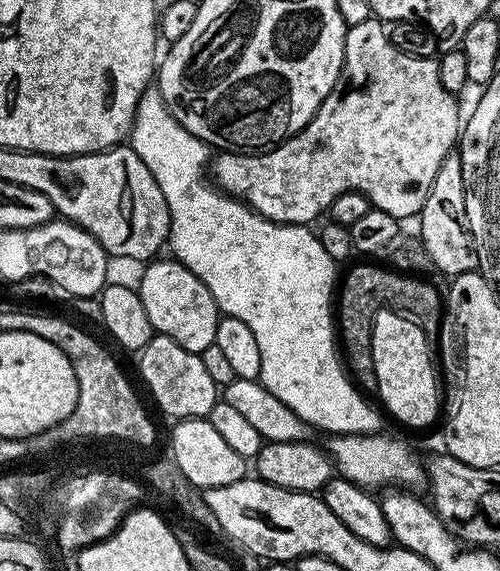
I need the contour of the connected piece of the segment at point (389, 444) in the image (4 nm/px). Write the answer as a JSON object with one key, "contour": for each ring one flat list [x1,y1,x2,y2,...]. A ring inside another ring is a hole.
{"contour":[[334,433,323,448,333,461,333,468,351,483,370,491,384,491,390,487,417,491,426,484,427,469,409,445,379,433]]}

